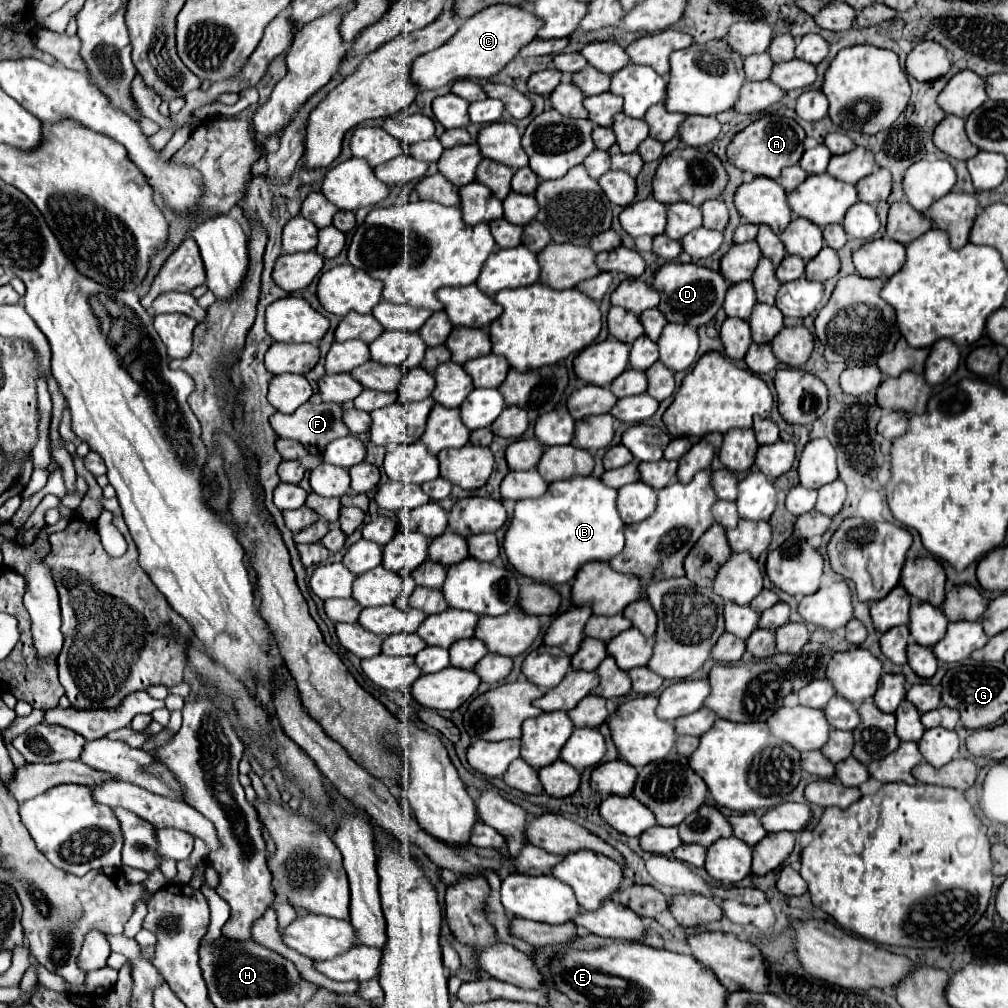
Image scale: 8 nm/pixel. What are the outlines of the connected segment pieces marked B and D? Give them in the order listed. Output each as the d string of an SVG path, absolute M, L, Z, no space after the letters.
M574 476L572 480L552 482L544 496L516 502L512 526L504 538L508 562L524 576L562 584L572 582L582 564L590 560L608 562L624 548L624 520L616 510L618 490L594 476Z
M668 262L664 264L652 284L660 294L662 300L658 304L658 310L664 312L668 322L678 322L678 324L690 324L694 328L708 324L716 312L724 304L724 294L732 286L720 272L714 272L704 266L696 264L682 264L682 262Z

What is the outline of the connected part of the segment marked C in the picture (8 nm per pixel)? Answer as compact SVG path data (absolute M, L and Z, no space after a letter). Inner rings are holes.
M508 4L488 6L476 16L464 20L446 44L414 60L412 82L418 90L436 90L458 78L490 78L498 74L526 42L536 38L536 28L540 28L540 20L536 22L532 12Z

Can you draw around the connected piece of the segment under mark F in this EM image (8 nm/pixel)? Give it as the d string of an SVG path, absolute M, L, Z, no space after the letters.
M306 402L294 414L276 412L270 424L280 438L300 440L310 454L322 454L332 440L350 434L342 422L342 414L344 408L340 404Z

